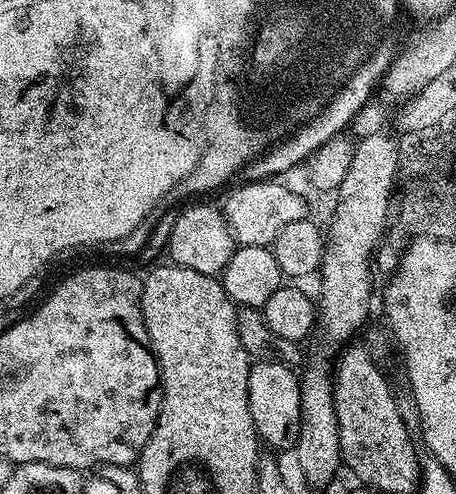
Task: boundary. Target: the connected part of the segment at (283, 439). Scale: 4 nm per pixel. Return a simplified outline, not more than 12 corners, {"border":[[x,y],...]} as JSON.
{"border":[[254,361],[248,411],[259,442],[297,446],[299,374]]}

